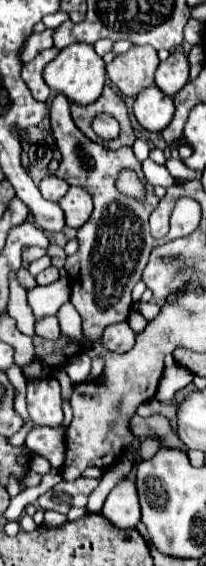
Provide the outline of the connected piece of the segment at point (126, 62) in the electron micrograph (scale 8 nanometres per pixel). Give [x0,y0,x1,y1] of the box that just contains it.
[107,47,159,97]

